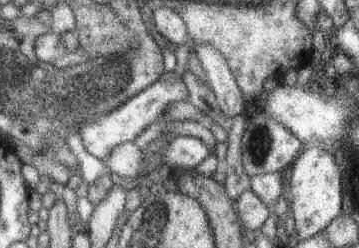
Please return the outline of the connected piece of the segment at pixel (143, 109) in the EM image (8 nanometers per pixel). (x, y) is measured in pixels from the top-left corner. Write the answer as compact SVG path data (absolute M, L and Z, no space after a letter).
M164 71L155 83L130 97L116 110L104 115L102 118L85 122L78 128L84 149L96 159L106 160L110 149L125 142L133 142L146 127L157 122L171 104L187 101L188 97L188 91L181 81L181 77L175 75L173 71Z

